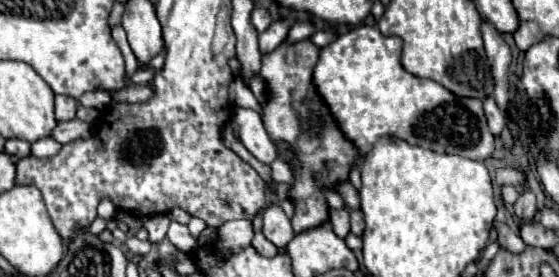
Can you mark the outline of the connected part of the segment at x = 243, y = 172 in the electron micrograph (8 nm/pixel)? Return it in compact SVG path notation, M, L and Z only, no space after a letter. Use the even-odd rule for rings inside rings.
M213 66L211 68L213 72L215 72L215 92L219 92L219 94L215 94L213 98L209 98L209 100L205 100L205 116L201 116L201 114L197 114L193 108L191 108L191 104L187 102L187 98L175 88L175 86L171 86L169 82L165 82L161 76L155 76L153 80L151 80L151 84L153 84L153 88L155 88L155 96L149 100L149 102L145 102L145 104L115 104L115 106L111 106L111 110L105 114L105 120L107 122L111 122L111 138L109 140L101 140L101 138L91 138L91 140L75 140L75 142L71 142L71 144L67 144L67 146L63 146L63 150L57 154L57 156L53 156L53 158L35 158L35 156L29 156L29 158L23 158L23 160L19 160L17 162L17 184L33 184L33 186L37 186L39 190L41 190L41 194L43 194L43 200L45 200L45 204L47 204L47 212L49 212L49 216L51 216L51 220L53 220L53 224L55 224L55 230L57 230L57 234L61 236L61 238L71 238L77 230L83 230L83 228L87 228L95 218L97 218L97 204L103 200L103 198L111 198L121 210L125 210L125 212L133 212L133 214L141 214L141 216L153 216L153 214L167 214L167 212L171 212L175 206L177 208L183 208L185 212L189 212L191 216L197 216L197 218L201 218L207 226L213 226L213 228L219 228L221 224L225 224L225 222L229 222L229 220L237 220L237 218L253 218L261 208L265 208L265 182L263 182L263 178L247 164L247 162L243 162L233 150L229 150L225 144L223 144L223 138L221 138L221 128L231 120L231 104L229 104L229 98L227 98L227 84L229 84L229 80L227 80L227 76L221 76L219 72L221 72L221 68L217 68L217 66ZM219 80L227 80L225 82L225 86L223 86L223 98L221 98L221 82Z

